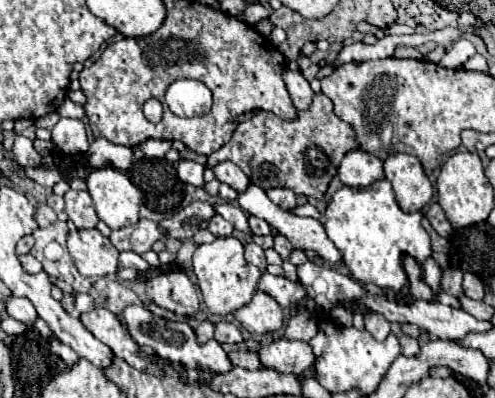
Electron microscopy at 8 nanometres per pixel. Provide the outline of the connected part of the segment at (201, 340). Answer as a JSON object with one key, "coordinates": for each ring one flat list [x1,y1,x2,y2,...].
{"coordinates":[[208,320,203,321,203,323,195,329,195,335,197,335,197,343,199,343,199,345,205,345,209,339,213,339,213,323,209,323]]}

